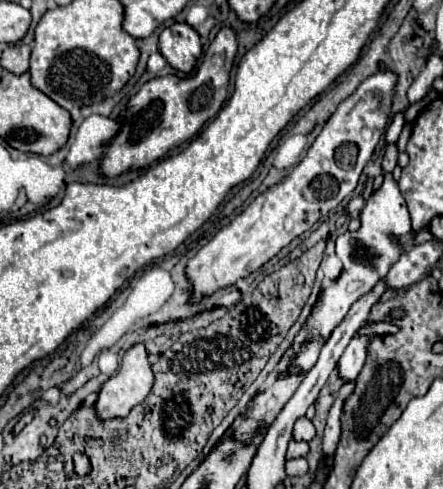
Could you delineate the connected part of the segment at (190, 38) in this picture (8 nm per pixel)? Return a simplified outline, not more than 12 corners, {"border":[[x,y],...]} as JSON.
{"border":[[175,22],[159,34],[159,52],[191,72],[203,48],[195,28]]}

